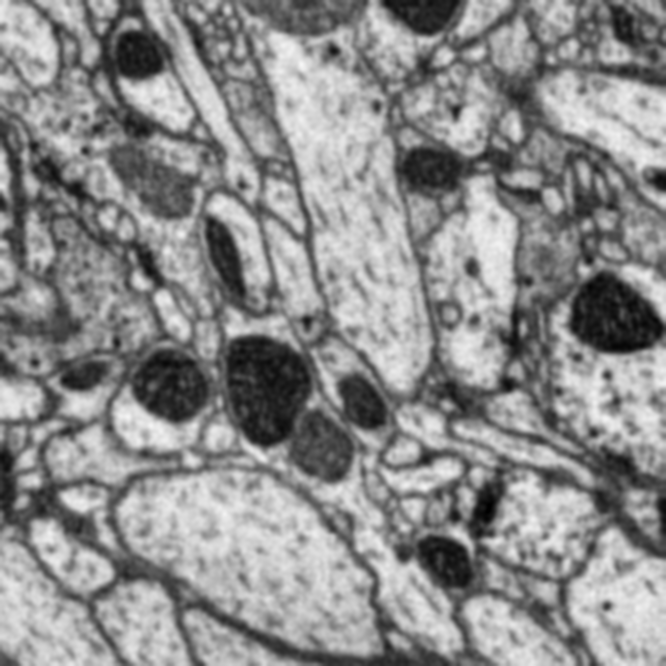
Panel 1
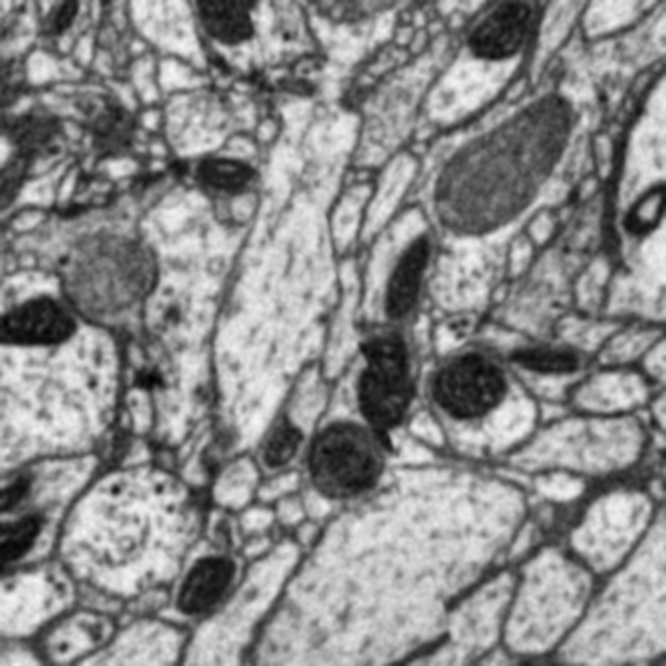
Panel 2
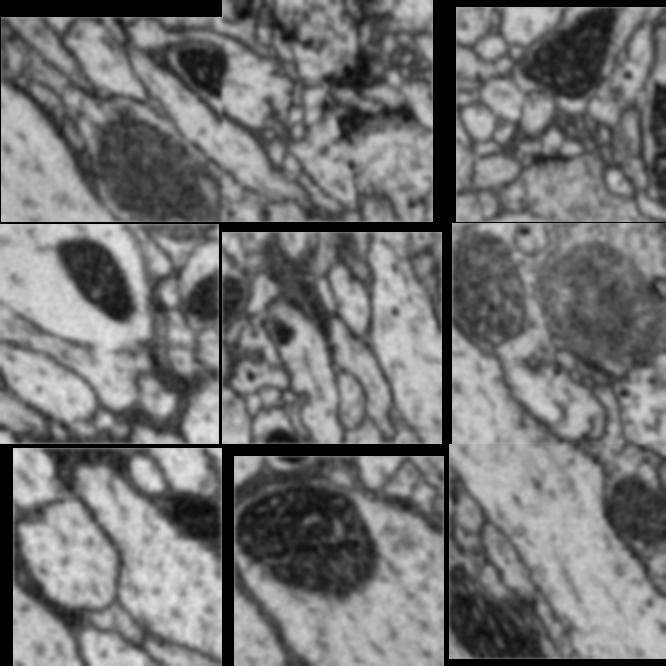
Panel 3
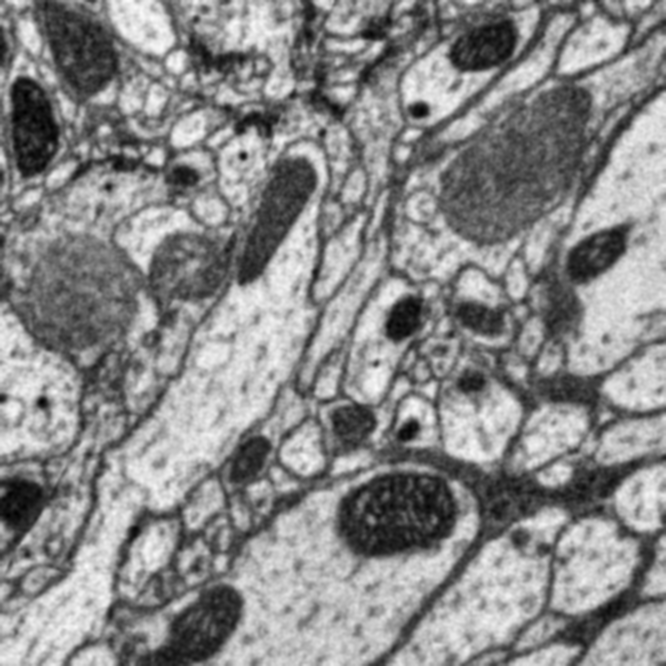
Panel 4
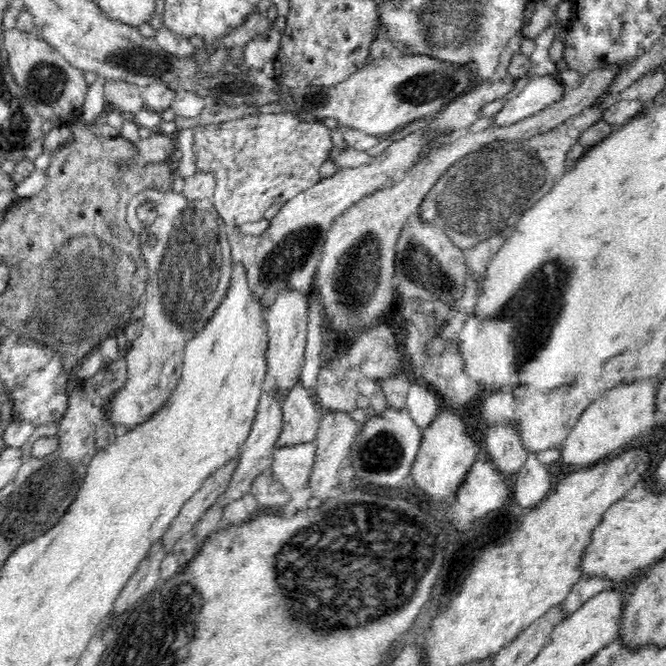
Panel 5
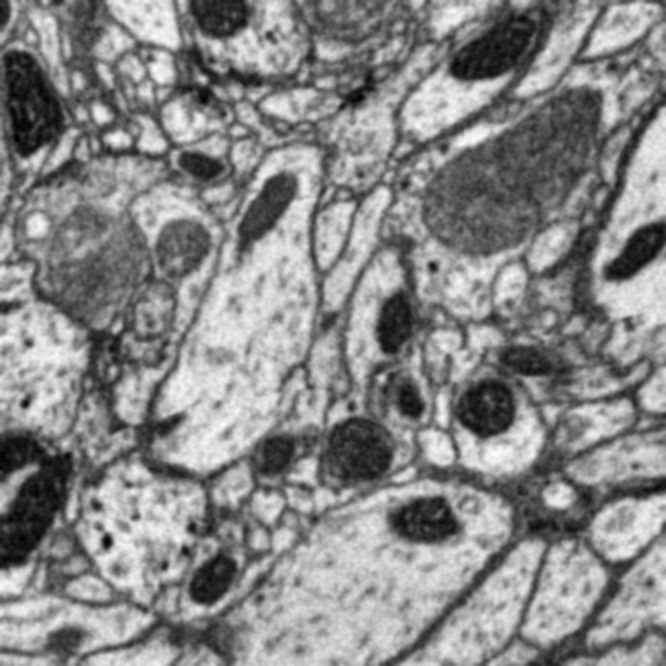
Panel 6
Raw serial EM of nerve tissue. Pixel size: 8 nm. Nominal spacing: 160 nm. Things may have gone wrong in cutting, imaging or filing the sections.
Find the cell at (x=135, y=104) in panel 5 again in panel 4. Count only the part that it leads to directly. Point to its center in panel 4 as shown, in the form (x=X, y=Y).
(x=130, y=101)

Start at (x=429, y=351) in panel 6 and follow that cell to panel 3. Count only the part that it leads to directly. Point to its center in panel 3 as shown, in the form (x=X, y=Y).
(x=258, y=362)

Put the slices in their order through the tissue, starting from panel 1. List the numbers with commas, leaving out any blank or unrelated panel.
1, 2, 6, 4, 3, 5

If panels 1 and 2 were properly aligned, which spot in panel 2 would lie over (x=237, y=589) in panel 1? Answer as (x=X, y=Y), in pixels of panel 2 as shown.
(x=438, y=573)

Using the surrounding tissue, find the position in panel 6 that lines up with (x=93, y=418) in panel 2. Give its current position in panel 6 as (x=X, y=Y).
(x=66, y=399)

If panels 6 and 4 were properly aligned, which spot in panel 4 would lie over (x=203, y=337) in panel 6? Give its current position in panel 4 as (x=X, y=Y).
(x=219, y=336)

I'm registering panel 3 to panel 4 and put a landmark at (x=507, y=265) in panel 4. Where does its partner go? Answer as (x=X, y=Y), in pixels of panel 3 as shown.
(x=163, y=262)

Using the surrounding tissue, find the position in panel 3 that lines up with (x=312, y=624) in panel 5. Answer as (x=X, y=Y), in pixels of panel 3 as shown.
(x=362, y=622)

